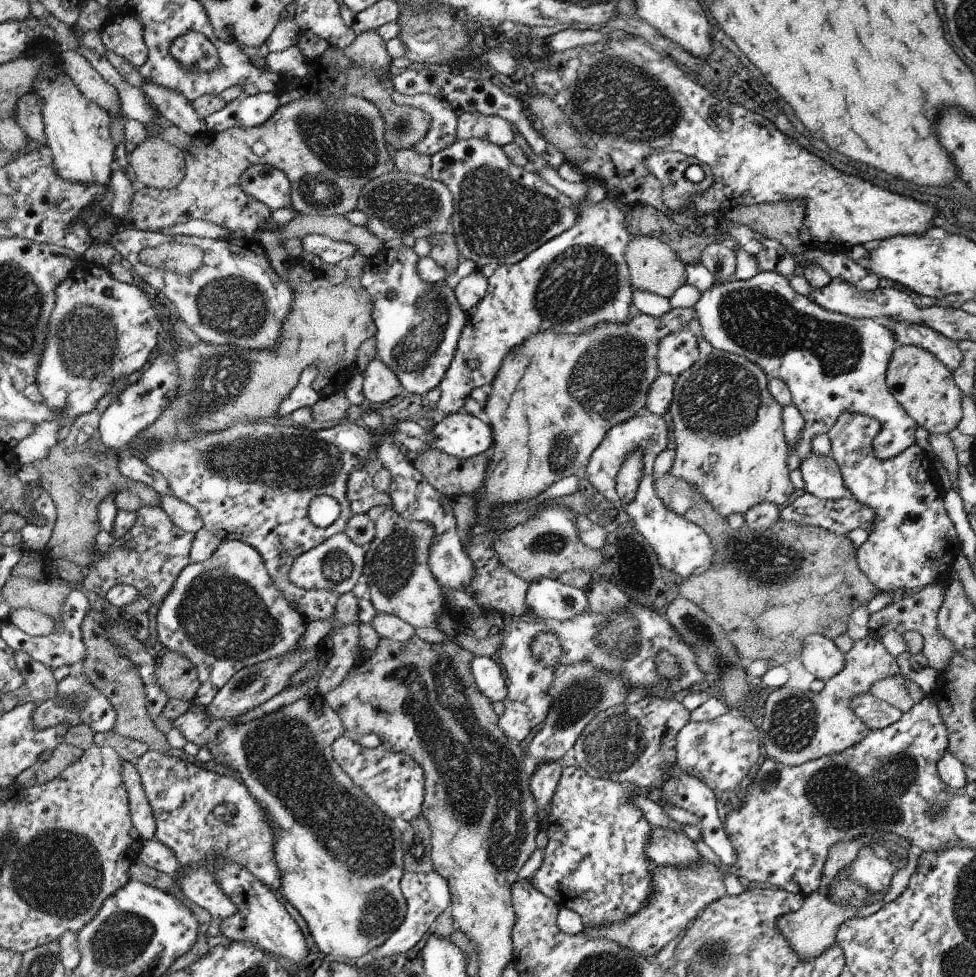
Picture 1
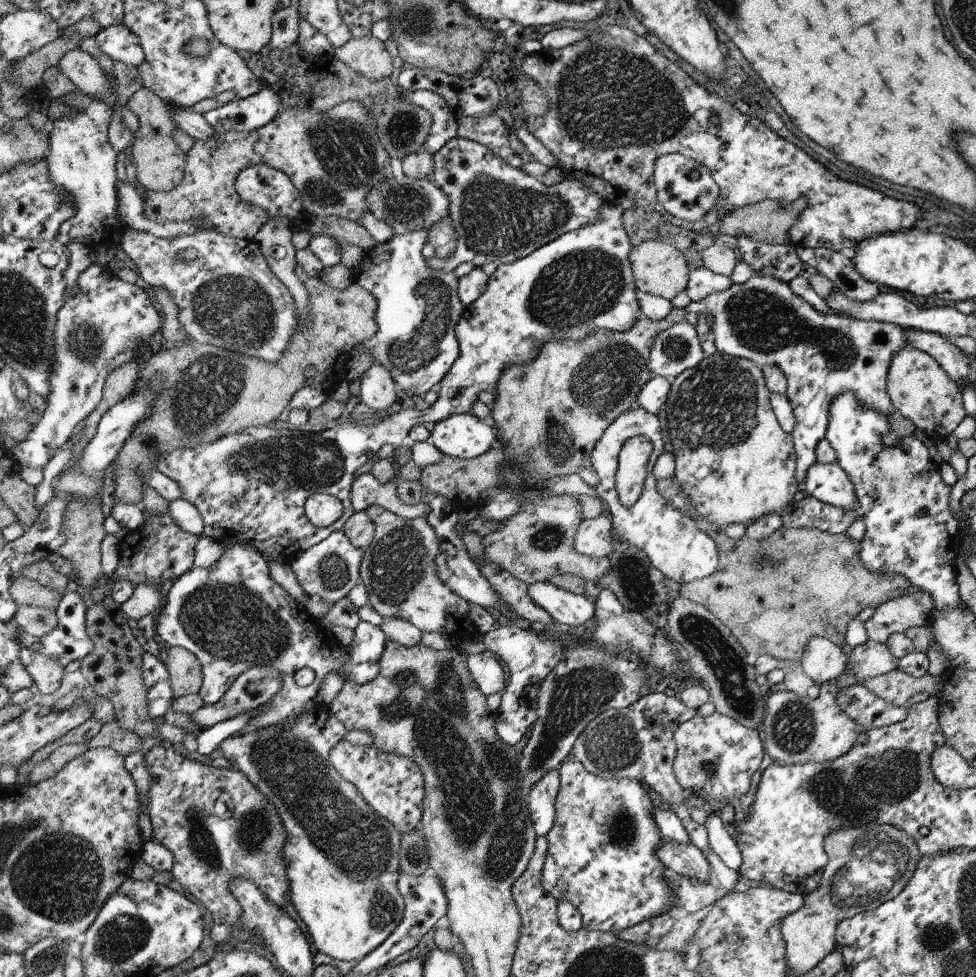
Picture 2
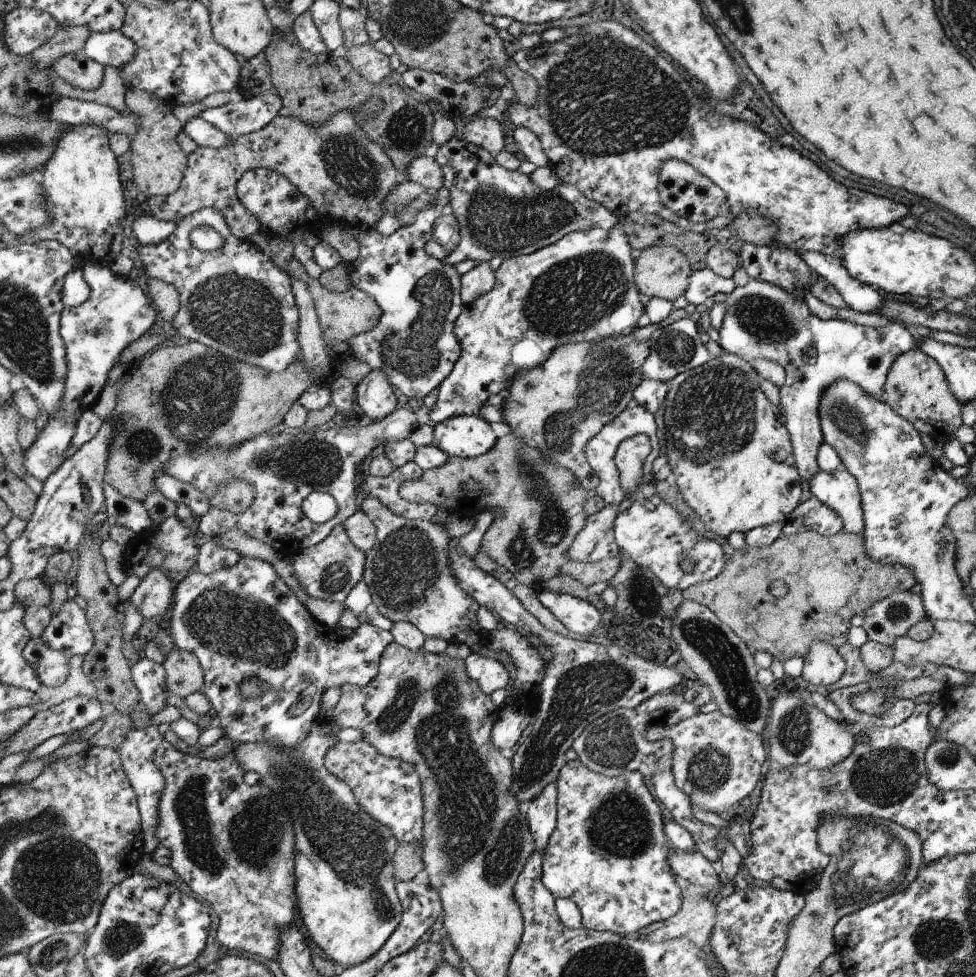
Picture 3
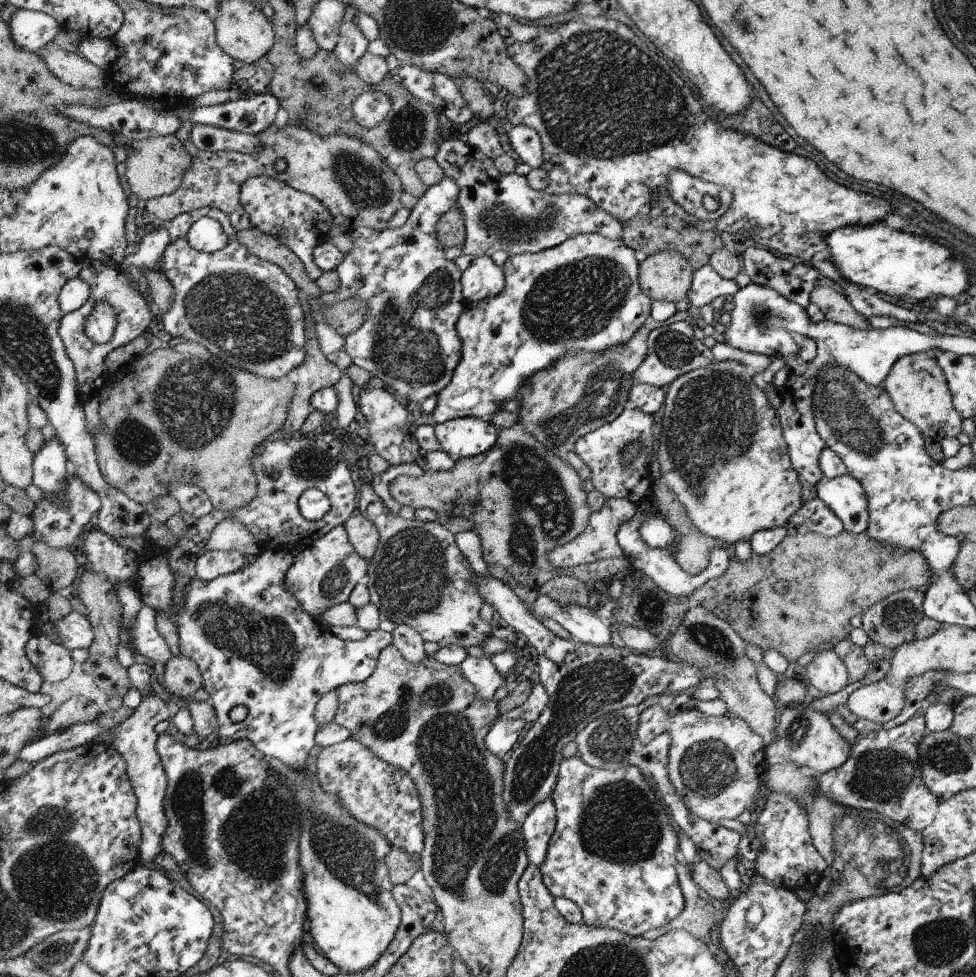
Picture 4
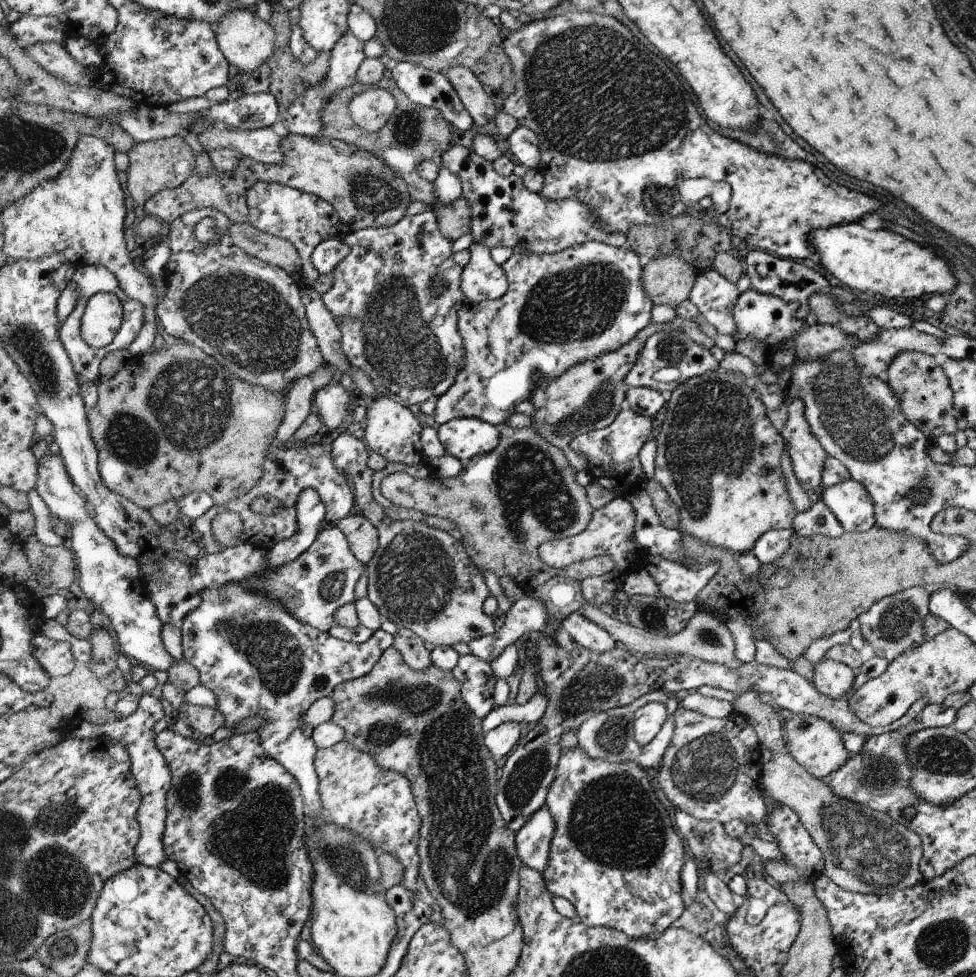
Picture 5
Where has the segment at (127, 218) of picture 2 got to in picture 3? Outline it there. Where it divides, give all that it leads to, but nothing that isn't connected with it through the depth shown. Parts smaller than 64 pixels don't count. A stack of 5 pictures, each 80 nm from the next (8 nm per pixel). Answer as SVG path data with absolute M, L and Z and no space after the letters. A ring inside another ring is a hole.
M134 202L135 209L131 213L133 216L132 230L136 234L138 242L142 245L162 242L169 237L170 232L176 230L174 221L159 221L156 217L144 213L138 207L138 202Z

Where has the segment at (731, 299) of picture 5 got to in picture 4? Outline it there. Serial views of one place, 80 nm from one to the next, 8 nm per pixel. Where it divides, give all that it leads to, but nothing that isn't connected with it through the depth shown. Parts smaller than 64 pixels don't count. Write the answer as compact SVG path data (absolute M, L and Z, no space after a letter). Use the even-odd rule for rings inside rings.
M708 264L696 270L695 279L691 282L691 290L687 292L687 297L691 304L700 308L718 296L731 299L739 287L736 280L721 277L712 265Z

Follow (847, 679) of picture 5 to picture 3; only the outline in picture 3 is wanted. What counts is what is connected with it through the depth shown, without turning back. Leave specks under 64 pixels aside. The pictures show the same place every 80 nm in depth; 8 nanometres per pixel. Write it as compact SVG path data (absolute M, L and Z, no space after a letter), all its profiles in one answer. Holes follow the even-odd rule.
M820 641L812 644L803 658L801 676L810 682L811 689L823 691L825 686L834 684L844 674L845 663L838 649L832 644Z

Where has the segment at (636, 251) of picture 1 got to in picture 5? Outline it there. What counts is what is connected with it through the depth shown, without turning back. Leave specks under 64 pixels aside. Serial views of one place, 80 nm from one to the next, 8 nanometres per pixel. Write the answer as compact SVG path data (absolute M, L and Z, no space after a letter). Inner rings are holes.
M678 255L655 257L643 267L643 284L656 305L674 308L689 298L693 290L694 267Z

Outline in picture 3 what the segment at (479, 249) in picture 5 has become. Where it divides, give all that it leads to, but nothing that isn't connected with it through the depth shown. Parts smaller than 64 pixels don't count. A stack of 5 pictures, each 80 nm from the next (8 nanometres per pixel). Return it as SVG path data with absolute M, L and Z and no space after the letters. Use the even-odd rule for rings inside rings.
M489 262L477 263L466 274L460 277L460 292L463 303L472 304L483 294L489 293L495 287L496 275Z

